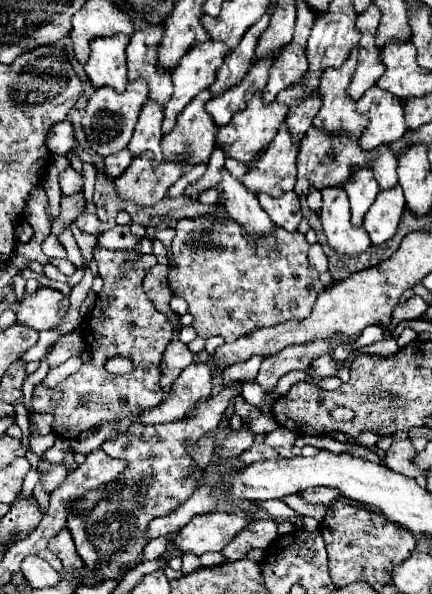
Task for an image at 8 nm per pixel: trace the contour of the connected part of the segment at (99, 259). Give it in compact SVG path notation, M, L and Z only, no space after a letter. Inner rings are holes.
M95 248L95 262L99 266L99 276L103 278L103 290L99 292L93 310L83 320L83 338L89 346L91 360L83 362L79 372L67 376L57 384L57 388L47 388L43 382L33 388L29 410L35 414L51 414L55 418L53 432L61 438L77 438L82 432L93 430L103 422L121 420L127 414L141 414L145 408L155 408L163 400L159 386L159 362L173 336L173 324L143 292L141 282L145 278L145 270L123 268L125 262L137 260L139 256L141 252L137 248ZM117 354L133 362L131 374L115 376L105 370L105 362Z

